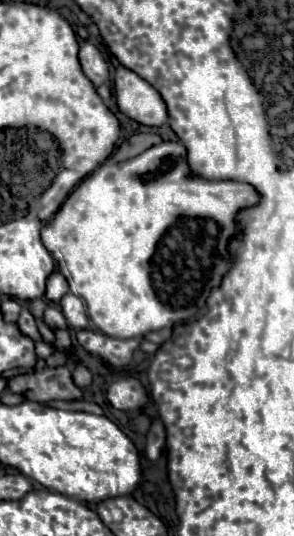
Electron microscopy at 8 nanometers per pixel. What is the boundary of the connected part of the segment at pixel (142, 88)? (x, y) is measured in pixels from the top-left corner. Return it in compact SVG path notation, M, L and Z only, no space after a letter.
M126 67L116 69L114 95L118 109L130 119L148 127L160 127L168 123L168 111L160 93L134 71Z

